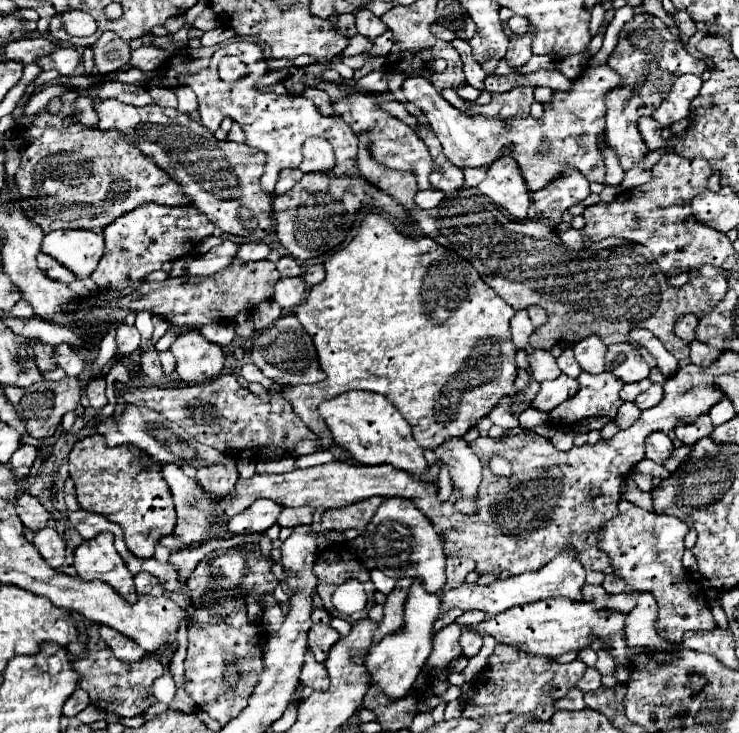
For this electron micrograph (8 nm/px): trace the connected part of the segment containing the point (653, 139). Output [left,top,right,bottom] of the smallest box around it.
[638,118,666,150]

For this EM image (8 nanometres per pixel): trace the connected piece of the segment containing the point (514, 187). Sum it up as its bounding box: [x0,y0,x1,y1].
[478,156,530,220]

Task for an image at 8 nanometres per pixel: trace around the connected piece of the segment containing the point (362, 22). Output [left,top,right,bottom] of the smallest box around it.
[356,12,386,40]

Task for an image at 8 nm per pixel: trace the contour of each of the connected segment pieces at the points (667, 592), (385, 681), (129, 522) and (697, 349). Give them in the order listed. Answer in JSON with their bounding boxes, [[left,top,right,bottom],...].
[[598,506,716,642],[366,580,440,698],[70,434,176,558],[690,340,720,366]]

